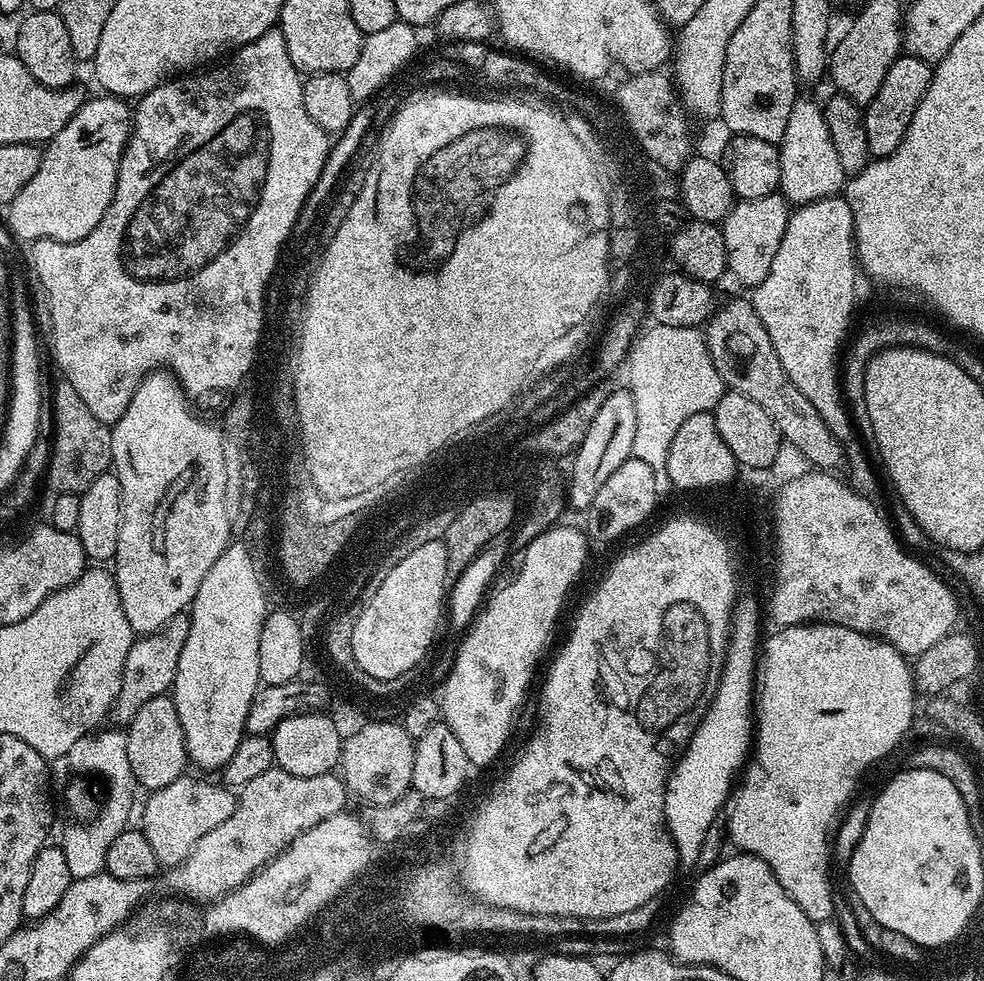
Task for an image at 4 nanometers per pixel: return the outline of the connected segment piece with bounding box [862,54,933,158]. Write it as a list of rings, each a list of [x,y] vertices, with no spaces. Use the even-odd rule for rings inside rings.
[[[901,54],[886,70],[886,78],[882,78],[882,86],[878,86],[878,94],[866,105],[863,105],[864,125],[866,126],[866,142],[870,146],[873,157],[883,158],[894,154],[910,126],[910,118],[914,118],[914,110],[918,110],[918,102],[922,102],[922,94],[932,81],[933,65],[917,56]]]

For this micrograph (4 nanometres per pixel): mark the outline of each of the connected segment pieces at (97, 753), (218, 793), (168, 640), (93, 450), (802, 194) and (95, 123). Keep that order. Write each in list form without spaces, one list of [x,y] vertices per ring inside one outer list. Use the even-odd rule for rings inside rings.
[[[108,726],[103,730],[87,732],[74,746],[70,746],[66,760],[72,763],[76,772],[93,772],[101,776],[108,783],[108,793],[99,805],[98,811],[87,822],[72,822],[64,832],[64,840],[59,841],[59,846],[64,852],[67,867],[73,880],[94,878],[94,874],[104,871],[106,854],[114,843],[114,838],[122,834],[129,827],[132,816],[132,799],[138,793],[138,785],[134,774],[130,770],[130,758],[126,758],[127,731],[116,726]]]
[[[185,774],[170,782],[170,786],[148,792],[146,798],[148,801],[144,804],[139,827],[150,841],[154,858],[158,858],[160,865],[175,866],[190,855],[202,834],[210,834],[214,826],[222,826],[222,822],[234,814],[237,793],[223,783],[211,784],[208,780]]]
[[[183,611],[174,614],[174,618],[170,618],[170,622],[163,624],[156,632],[140,634],[133,639],[130,654],[126,654],[122,686],[110,713],[113,725],[127,726],[145,702],[163,696],[171,689],[178,670],[178,658],[182,658],[182,646],[186,646],[186,634],[190,634],[190,615]]]
[[[62,378],[55,381],[52,400],[54,428],[46,484],[52,487],[53,493],[74,492],[79,494],[86,490],[86,486],[90,486],[90,482],[94,482],[94,478],[98,478],[103,472],[112,468],[112,430],[109,425],[98,422],[98,418],[94,418],[94,414],[86,407],[86,402],[82,402],[82,398],[75,392],[74,386],[70,386],[70,382],[66,382]]]
[[[797,98],[786,121],[786,134],[782,134],[780,149],[780,186],[789,205],[799,206],[818,199],[837,195],[845,187],[846,177],[842,161],[834,150],[830,130],[826,130],[826,118],[821,101]]]
[[[107,94],[99,95],[93,100],[92,97],[85,99],[78,114],[74,114],[74,118],[70,118],[70,122],[66,122],[66,126],[62,126],[62,130],[58,130],[58,134],[54,134],[54,138],[47,141],[34,178],[30,178],[30,182],[26,182],[26,186],[22,186],[12,203],[7,205],[6,227],[17,241],[74,242],[78,238],[86,238],[86,234],[90,234],[90,230],[94,230],[94,226],[102,222],[102,214],[106,214],[112,201],[120,159],[132,132],[133,109],[127,99]]]

